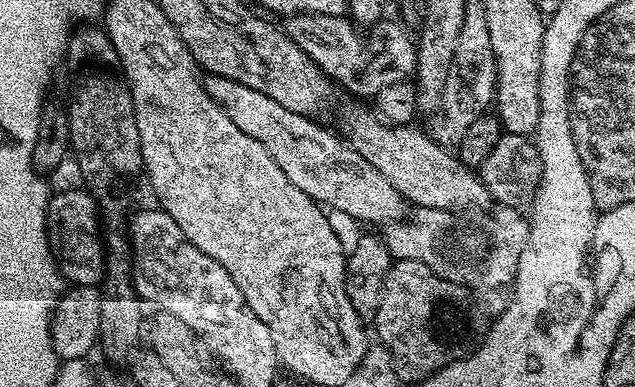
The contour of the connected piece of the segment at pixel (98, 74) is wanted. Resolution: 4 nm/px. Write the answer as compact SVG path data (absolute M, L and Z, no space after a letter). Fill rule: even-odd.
M84 23L73 32L68 38L67 65L72 72L72 82L68 85L68 101L66 100L71 132L70 153L73 158L76 156L76 165L84 176L83 184L98 202L103 224L112 228L102 237L106 256L100 299L98 349L99 352L104 352L106 360L116 364L113 366L120 367L120 364L124 365L131 358L132 351L139 342L136 340L142 337L142 302L132 286L132 247L129 238L116 230L126 221L124 201L120 197L112 196L127 177L134 176L136 172L139 174L144 168L138 123L134 119L134 103L128 90L128 82L120 74L118 51L114 51L114 43L103 28Z

